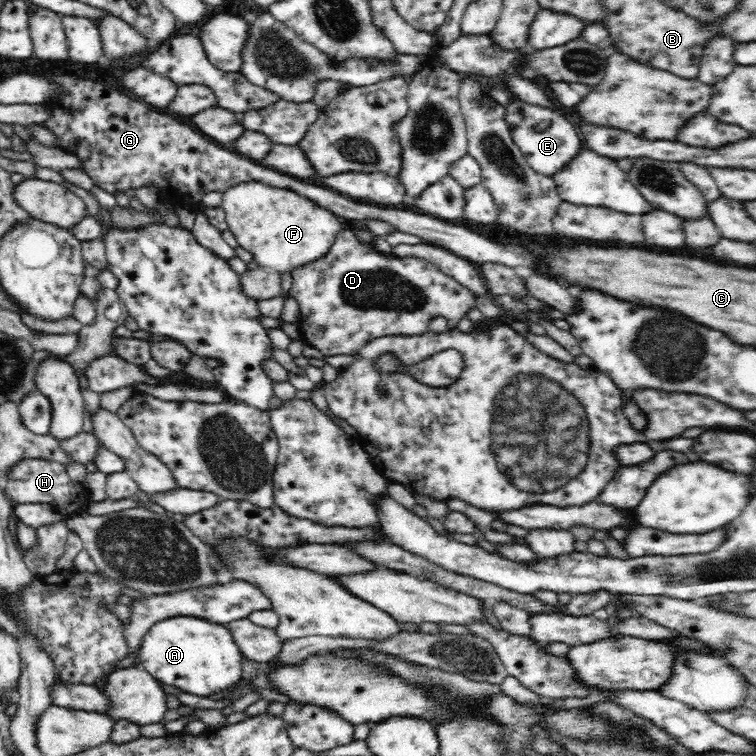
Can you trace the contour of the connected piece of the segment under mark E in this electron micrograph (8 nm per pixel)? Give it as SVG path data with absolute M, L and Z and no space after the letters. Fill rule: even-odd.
M519 99L505 105L506 122L509 124L514 143L520 147L530 168L544 176L552 177L558 170L568 166L582 150L582 140L572 122L568 122L558 112L548 108L532 106Z

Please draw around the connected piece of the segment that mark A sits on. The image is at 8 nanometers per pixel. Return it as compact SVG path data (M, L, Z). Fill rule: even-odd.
M195 616L166 617L153 624L144 633L137 656L140 666L156 680L196 696L208 696L232 686L243 671L241 650L226 625Z

